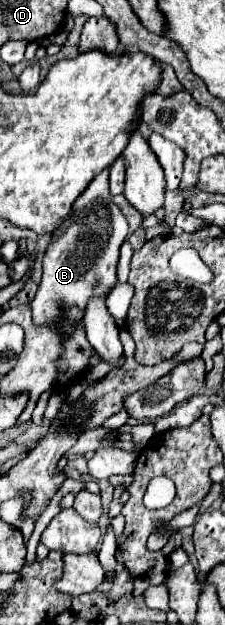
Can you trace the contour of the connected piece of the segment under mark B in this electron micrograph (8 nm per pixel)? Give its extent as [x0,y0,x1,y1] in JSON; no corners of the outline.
[31,168,127,322]

